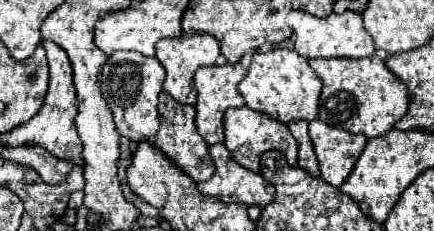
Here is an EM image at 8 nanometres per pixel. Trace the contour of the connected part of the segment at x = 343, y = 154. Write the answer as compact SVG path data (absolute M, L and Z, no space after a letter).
M318 119L310 123L310 137L314 139L314 151L320 163L322 179L334 187L340 187L354 169L354 163L366 145L366 137L360 133L354 135L344 129L328 127Z

